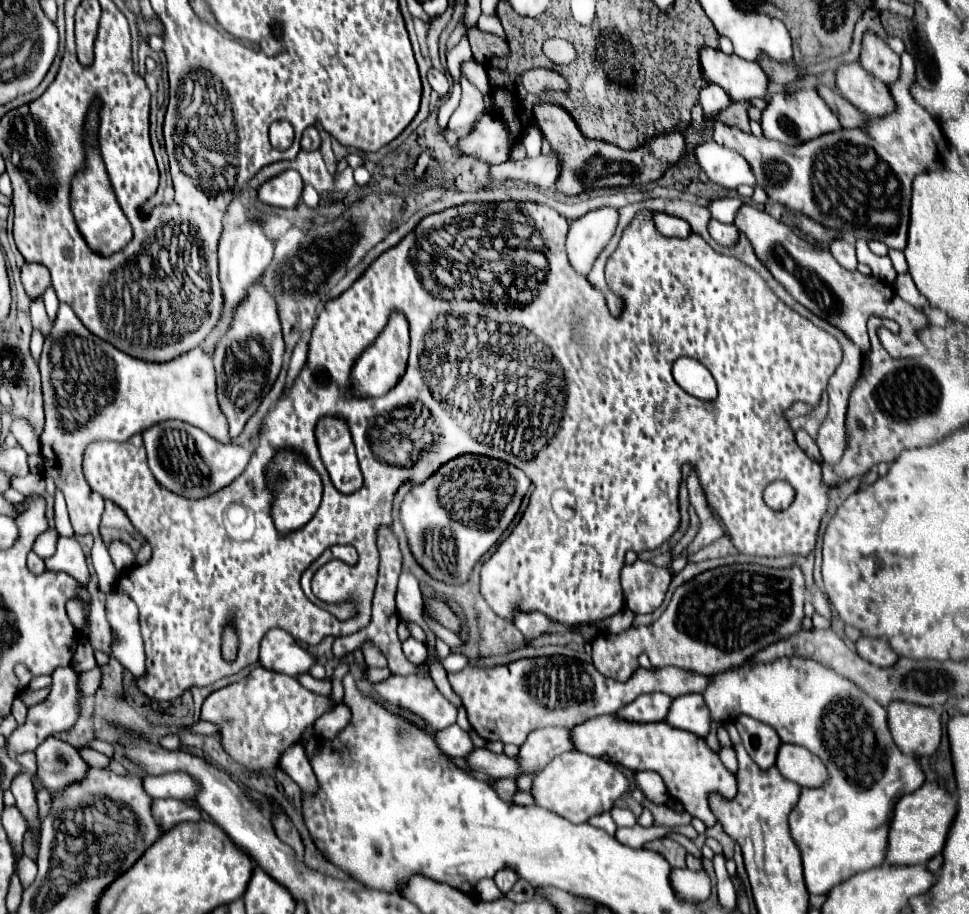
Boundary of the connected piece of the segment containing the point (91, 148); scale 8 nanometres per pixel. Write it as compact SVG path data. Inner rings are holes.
M86 138L86 152L88 156L88 168L86 172L78 172L76 180L72 180L72 210L78 222L78 228L88 242L88 246L100 254L100 256L112 256L120 252L130 240L132 240L132 224L124 216L122 208L116 202L116 196L108 184L106 170L102 168L96 138Z

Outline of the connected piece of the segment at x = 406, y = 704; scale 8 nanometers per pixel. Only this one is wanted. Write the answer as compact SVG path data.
M390 676L388 680L378 682L378 684L374 682L370 686L380 696L382 702L396 704L398 708L404 708L404 710L420 716L424 722L430 724L432 732L456 723L457 708L438 692L438 688L434 686L430 676Z

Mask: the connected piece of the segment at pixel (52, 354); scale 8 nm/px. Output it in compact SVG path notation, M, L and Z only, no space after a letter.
M60 302L56 320L52 322L50 336L46 338L44 350L40 354L40 374L42 374L42 394L44 394L44 414L46 414L44 430L40 434L40 456L50 454L50 450L54 454L56 468L60 470L60 476L54 480L54 484L66 498L75 535L92 534L94 536L96 532L99 534L100 516L104 510L104 498L88 486L82 474L82 454L90 442L96 442L96 440L126 442L130 436L140 434L166 418L188 422L204 430L206 434L210 434L214 440L222 444L232 442L228 436L228 420L220 410L220 404L216 398L216 376L214 376L212 356L206 354L202 348L186 352L184 356L178 356L176 360L170 360L164 364L142 362L142 360L130 358L128 354L116 350L112 344L94 336L78 320L72 308Z

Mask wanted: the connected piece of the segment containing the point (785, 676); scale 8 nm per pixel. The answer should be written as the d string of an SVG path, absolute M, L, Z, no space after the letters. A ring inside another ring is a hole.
M784 658L784 660L776 660L772 664L756 664L756 666L740 666L740 668L732 668L732 670L726 670L724 674L716 674L712 678L712 684L704 690L704 700L712 712L712 718L717 723L732 722L736 716L740 714L748 714L760 722L766 722L770 724L772 728L776 728L778 736L782 742L790 742L790 744L800 744L804 748L808 748L812 754L820 756L820 760L826 764L828 772L830 772L830 778L828 778L828 784L824 788L802 788L802 796L796 804L796 808L792 810L790 814L790 830L792 830L792 838L796 840L800 852L802 852L802 864L804 864L804 880L806 880L806 888L808 888L808 894L828 894L834 886L838 886L840 882L848 880L850 876L858 874L858 872L866 872L870 868L876 868L880 864L884 864L884 856L886 856L886 846L888 846L888 828L890 828L890 820L892 820L892 812L894 812L894 806L900 798L900 794L910 794L914 790L918 790L922 784L924 784L924 774L918 766L918 760L916 756L904 756L890 732L888 732L888 724L886 724L886 708L882 708L876 700L872 700L866 692L862 692L856 684L852 684L850 680L838 676L836 672L824 668L822 664L814 662L814 660L804 660L804 658Z

